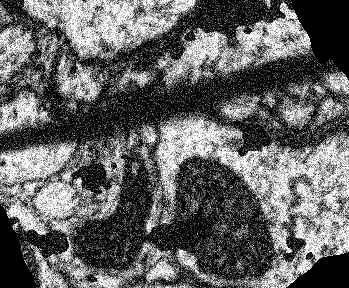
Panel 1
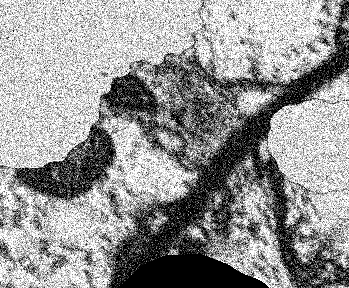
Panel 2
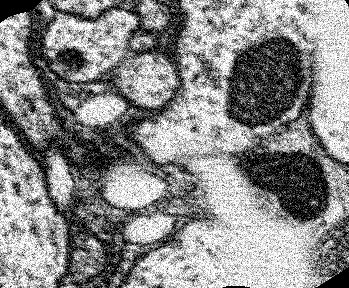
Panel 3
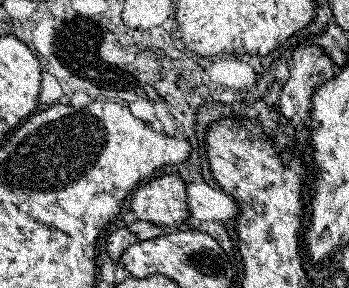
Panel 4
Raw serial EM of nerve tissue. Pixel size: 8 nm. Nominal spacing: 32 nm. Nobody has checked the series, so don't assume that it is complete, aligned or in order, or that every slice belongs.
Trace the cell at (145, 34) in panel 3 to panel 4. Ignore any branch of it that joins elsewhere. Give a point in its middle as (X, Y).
(147, 232)

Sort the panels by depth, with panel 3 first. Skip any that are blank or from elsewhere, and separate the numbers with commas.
3, 2, 1, 4

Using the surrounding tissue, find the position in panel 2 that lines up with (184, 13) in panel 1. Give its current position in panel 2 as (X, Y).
(290, 200)

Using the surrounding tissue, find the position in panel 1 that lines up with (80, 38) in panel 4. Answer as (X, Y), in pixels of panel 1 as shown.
(99, 246)

